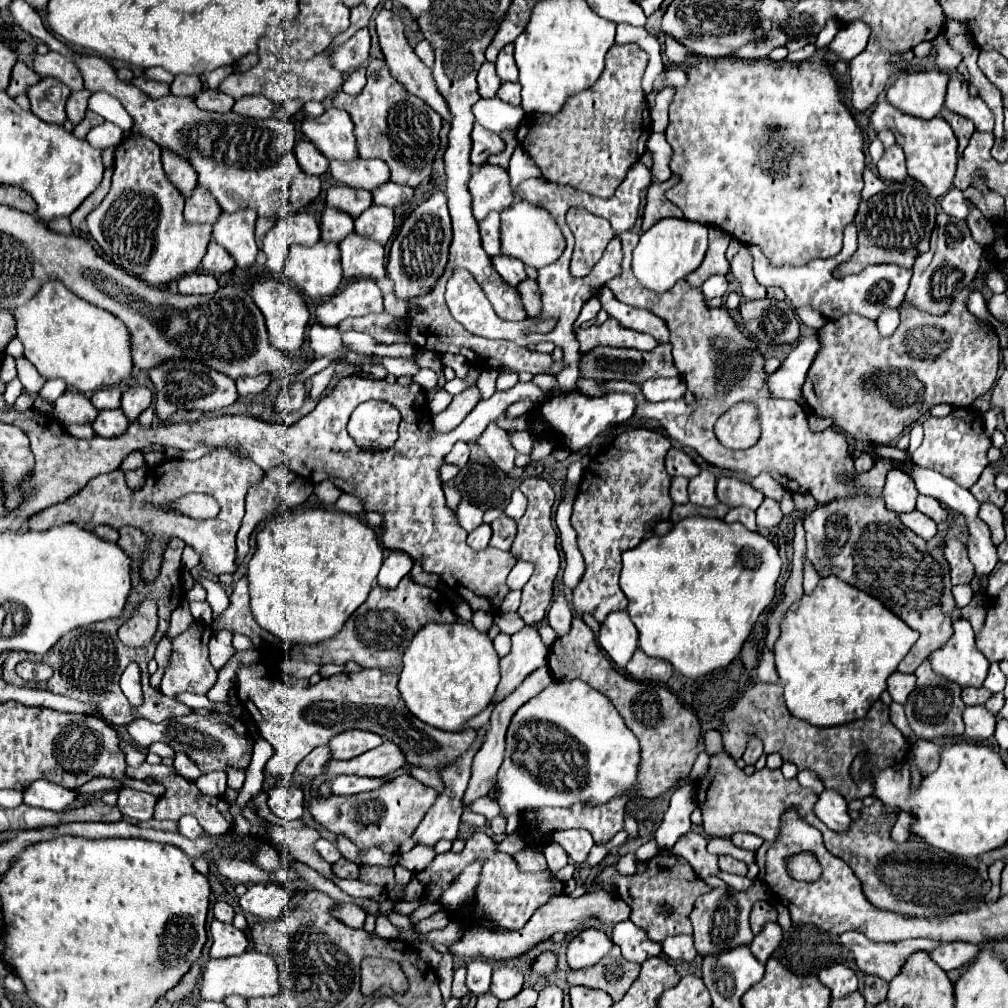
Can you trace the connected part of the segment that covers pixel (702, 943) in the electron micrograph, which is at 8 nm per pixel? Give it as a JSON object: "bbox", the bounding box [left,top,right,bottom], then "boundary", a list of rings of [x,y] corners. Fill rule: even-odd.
{"bbox":[692,882,770,954],"boundary":[[[762,882],[752,884],[748,890],[732,890],[732,888],[712,888],[710,892],[702,894],[692,910],[692,926],[694,926],[694,944],[698,954],[716,954],[724,952],[724,948],[746,946],[752,942],[754,934],[748,924],[748,914],[758,900],[770,900],[768,886]]]}

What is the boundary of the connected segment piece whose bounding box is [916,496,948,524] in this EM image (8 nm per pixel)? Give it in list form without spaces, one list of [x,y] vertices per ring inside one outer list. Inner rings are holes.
[[[918,496],[916,510],[920,510],[922,514],[926,514],[928,518],[932,518],[936,524],[944,522],[946,516],[948,516],[948,512],[940,506],[940,502],[938,502],[938,500],[932,500],[932,498],[928,498],[928,496]]]

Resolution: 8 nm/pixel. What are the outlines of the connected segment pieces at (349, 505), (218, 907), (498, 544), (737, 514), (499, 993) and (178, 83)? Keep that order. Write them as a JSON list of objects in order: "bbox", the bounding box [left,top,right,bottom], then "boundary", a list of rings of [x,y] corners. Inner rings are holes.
[{"bbox":[334,494,366,514],"boundary":[[[342,494],[338,498],[338,502],[334,504],[336,510],[342,510],[342,512],[348,512],[348,514],[358,514],[358,512],[366,512],[362,500],[358,496],[352,496],[352,494]]]},{"bbox":[214,902,234,922],"boundary":[[[216,902],[214,904],[214,918],[220,922],[232,922],[234,918],[234,910],[228,902]]]},{"bbox":[490,516,516,550],"boundary":[[[502,516],[498,520],[492,522],[492,540],[490,540],[490,546],[494,548],[500,548],[500,550],[510,550],[514,538],[516,538],[516,522],[508,516]]]},{"bbox":[724,508,756,530],"boundary":[[[730,508],[730,512],[724,518],[726,522],[740,522],[744,524],[748,530],[756,530],[756,520],[754,520],[754,510],[750,508]]]},{"bbox":[490,968,522,1000],"boundary":[[[496,968],[492,974],[490,992],[498,1000],[510,1000],[522,990],[522,974],[514,968]]]},{"bbox":[170,74,202,96],"boundary":[[[178,74],[174,82],[170,84],[170,90],[174,96],[196,96],[202,90],[200,76],[194,74]]]}]

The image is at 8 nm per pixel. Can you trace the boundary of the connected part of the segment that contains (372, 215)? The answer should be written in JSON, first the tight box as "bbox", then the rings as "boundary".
{"bbox":[356,204,394,246],"boundary":[[[372,204],[366,212],[362,212],[356,220],[356,234],[366,236],[370,240],[376,240],[378,244],[386,246],[386,242],[390,240],[392,232],[394,232],[394,212],[392,208],[386,206],[376,206]]]}

